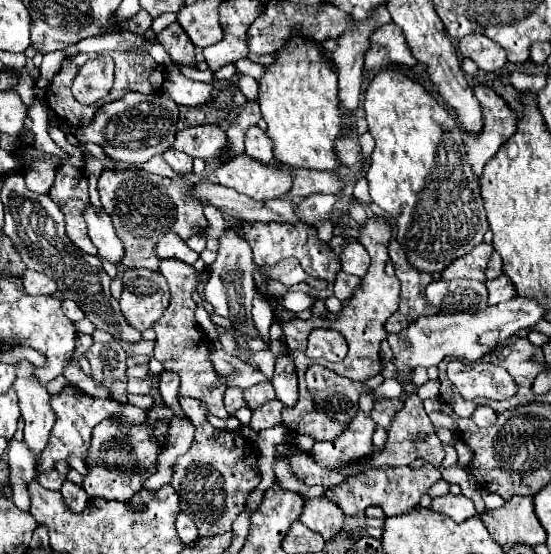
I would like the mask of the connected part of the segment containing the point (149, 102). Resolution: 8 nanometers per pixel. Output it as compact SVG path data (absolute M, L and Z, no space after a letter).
M129 92L117 102L103 104L89 126L77 130L77 140L81 142L95 142L99 144L105 154L113 160L141 164L153 158L155 154L163 154L169 146L173 146L175 132L177 132L177 104L167 94L137 94Z

